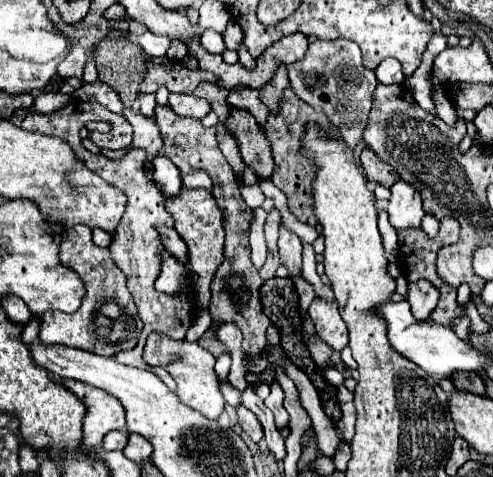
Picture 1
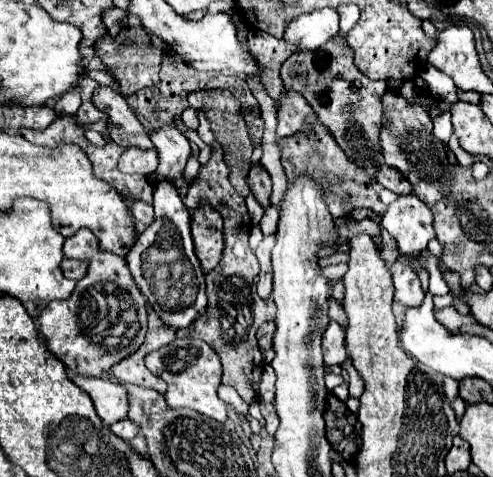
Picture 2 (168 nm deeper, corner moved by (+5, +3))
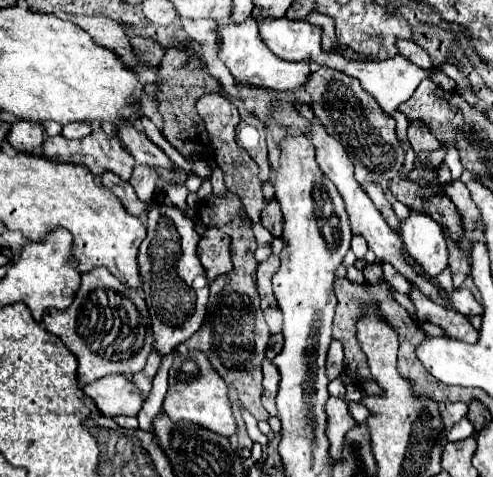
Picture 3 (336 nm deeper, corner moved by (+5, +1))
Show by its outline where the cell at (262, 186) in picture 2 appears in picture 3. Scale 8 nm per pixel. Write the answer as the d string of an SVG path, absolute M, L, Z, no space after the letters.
M276 199L266 201L264 211L260 213L260 221L272 235L282 235L282 211Z

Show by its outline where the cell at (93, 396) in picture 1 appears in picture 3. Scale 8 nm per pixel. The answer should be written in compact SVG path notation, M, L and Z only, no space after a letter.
M106 375L82 387L82 391L94 399L102 415L114 419L118 415L136 417L142 407L142 397L136 385L126 375Z

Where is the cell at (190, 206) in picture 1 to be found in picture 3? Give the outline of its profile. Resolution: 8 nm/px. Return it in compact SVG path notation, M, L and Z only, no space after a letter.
M206 227L198 243L198 257L206 269L208 281L214 281L218 275L228 273L232 269L228 235L218 227Z

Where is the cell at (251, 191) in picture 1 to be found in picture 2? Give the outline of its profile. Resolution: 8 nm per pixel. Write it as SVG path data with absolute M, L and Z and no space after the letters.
M250 195L250 197L246 197L246 205L248 205L248 215L250 215L252 223L254 223L254 225L258 225L258 223L260 223L260 219L262 219L264 209L260 209L260 203L258 203L252 195Z

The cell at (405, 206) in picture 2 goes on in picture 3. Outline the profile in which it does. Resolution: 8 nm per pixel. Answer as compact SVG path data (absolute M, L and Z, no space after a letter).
M410 211L410 215L400 221L400 235L412 259L422 265L430 277L436 277L446 267L448 251L444 231L430 215Z

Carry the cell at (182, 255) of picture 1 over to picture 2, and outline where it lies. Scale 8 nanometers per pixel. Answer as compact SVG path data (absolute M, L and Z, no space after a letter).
M134 201L134 209L130 205L130 211L132 211L132 217L136 219L136 223L148 227L152 223L152 205L146 203L146 201Z

